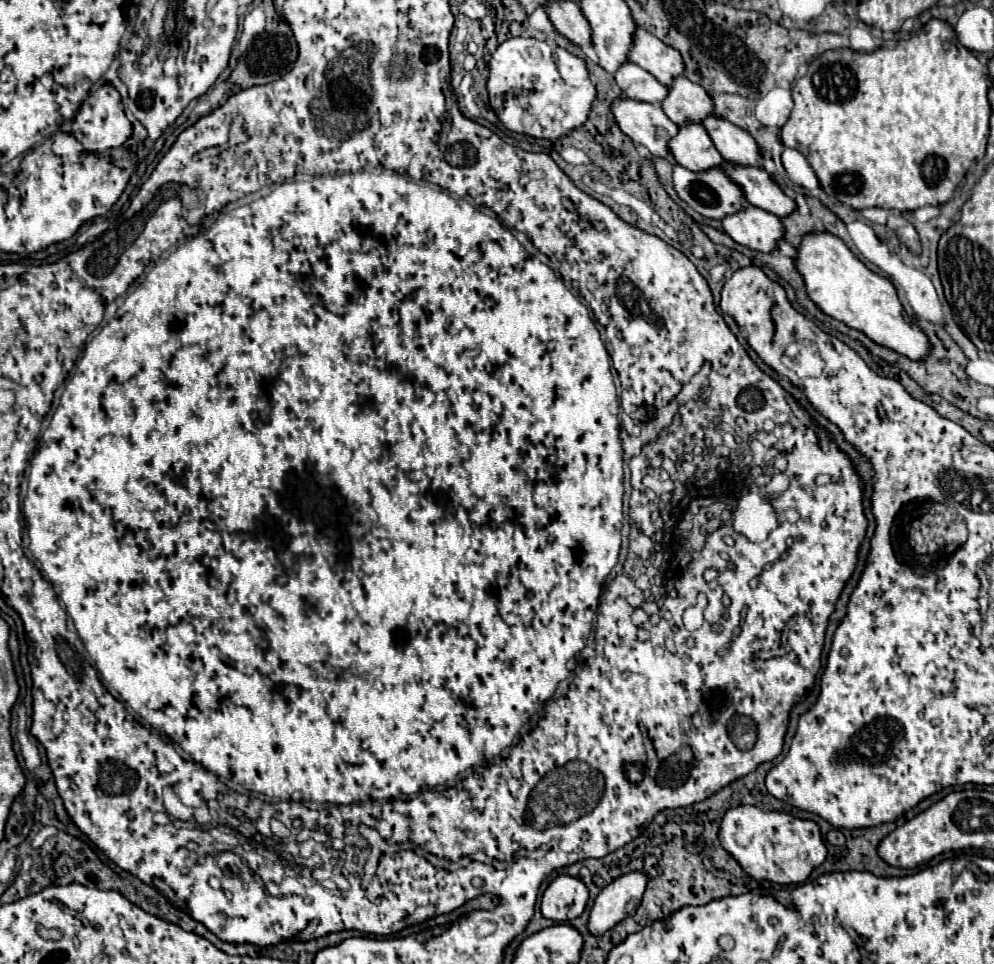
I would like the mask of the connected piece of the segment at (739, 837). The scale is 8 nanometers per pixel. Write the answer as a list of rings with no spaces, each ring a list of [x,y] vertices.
[[[751,805],[729,809],[720,826],[722,846],[756,880],[774,884],[800,884],[826,860],[828,848],[814,820],[800,820],[786,812],[765,811]]]

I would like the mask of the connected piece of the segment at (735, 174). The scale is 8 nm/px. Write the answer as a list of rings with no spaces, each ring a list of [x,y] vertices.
[[[726,162],[722,170],[744,190],[744,196],[752,206],[772,212],[778,218],[786,218],[796,212],[796,202],[782,192],[764,168],[742,168]]]

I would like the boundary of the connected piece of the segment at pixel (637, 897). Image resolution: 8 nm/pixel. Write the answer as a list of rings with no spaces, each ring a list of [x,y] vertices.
[[[628,872],[610,882],[594,900],[588,930],[596,936],[614,928],[626,916],[632,916],[642,902],[648,876],[644,872]]]

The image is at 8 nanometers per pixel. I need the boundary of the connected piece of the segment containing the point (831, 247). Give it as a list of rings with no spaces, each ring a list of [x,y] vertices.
[[[832,234],[804,236],[798,248],[796,268],[804,276],[808,296],[824,314],[844,322],[848,328],[864,332],[872,342],[890,348],[914,362],[928,358],[932,344],[922,328],[914,324],[904,312],[894,284],[886,276],[880,276],[862,264],[840,238]]]

